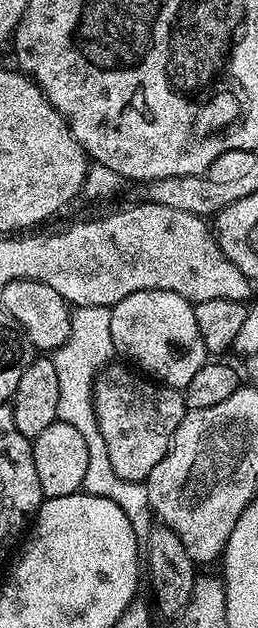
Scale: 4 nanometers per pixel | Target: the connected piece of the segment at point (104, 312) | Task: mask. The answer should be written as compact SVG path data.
M81 305L73 312L70 335L64 346L55 350L52 357L58 371L58 418L70 423L70 427L78 427L78 431L82 431L82 439L86 439L86 451L90 451L90 459L86 463L83 492L118 503L118 507L126 511L126 519L130 519L137 538L144 539L154 524L148 486L138 481L122 479L118 471L114 471L114 466L110 463L110 451L106 449L106 439L102 439L94 401L96 377L101 369L109 365L116 353L110 333L111 315L112 310L107 305Z

